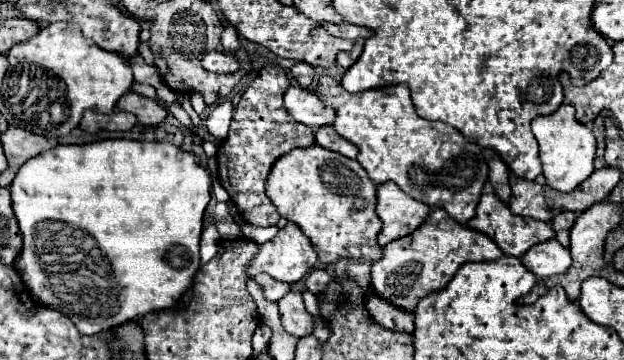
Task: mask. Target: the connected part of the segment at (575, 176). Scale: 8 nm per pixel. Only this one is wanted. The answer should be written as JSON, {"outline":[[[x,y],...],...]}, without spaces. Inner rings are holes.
{"outline":[[[562,104],[556,112],[534,118],[532,132],[540,144],[540,160],[544,166],[546,184],[550,188],[560,190],[560,192],[572,192],[594,172],[596,138],[588,126],[576,122],[572,106]]]}

